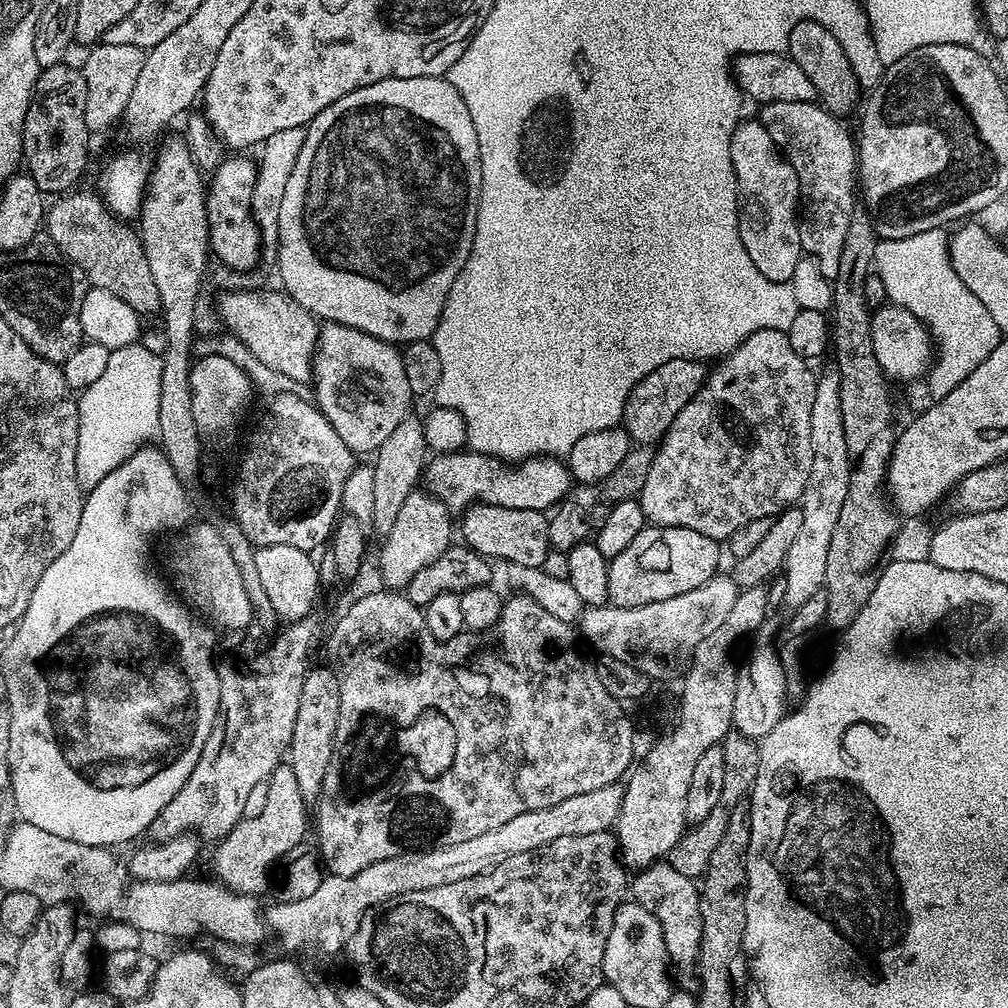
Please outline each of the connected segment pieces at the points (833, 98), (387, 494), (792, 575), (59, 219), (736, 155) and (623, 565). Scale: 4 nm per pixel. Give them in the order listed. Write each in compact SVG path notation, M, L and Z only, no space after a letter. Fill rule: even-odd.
M800 20L794 30L790 30L786 52L813 83L821 105L834 116L847 117L846 114L855 108L859 96L862 95L862 89L840 40L834 38L834 34L830 34L830 30L826 30L826 26L818 21Z
M409 414L404 417L398 426L394 426L394 434L382 442L382 446L377 448L374 453L376 464L371 465L374 474L374 514L372 515L372 524L374 528L380 531L380 534L386 534L390 526L394 526L394 518L398 518L398 510L402 510L402 502L417 487L422 473L426 467L426 449L428 443L424 437L424 421L418 415Z
M832 366L816 376L814 406L810 409L810 450L814 450L810 478L806 478L806 490L800 495L798 505L802 510L802 527L797 540L790 546L790 554L786 554L782 569L786 580L783 607L790 610L800 609L808 598L825 589L826 554L830 554L830 538L834 526L838 526L838 514L842 514L842 502L846 502L846 490L854 467L846 446L846 430L842 426L840 375Z
M69 191L61 195L56 205L46 212L46 235L54 241L58 250L71 264L84 272L84 279L93 288L110 290L118 294L135 312L161 311L158 286L154 286L154 274L150 274L150 262L146 262L144 247L131 223L115 216L99 195L92 192Z
M741 119L730 138L730 162L734 162L736 194L738 197L738 226L742 246L750 254L750 262L758 266L766 278L774 282L788 282L802 257L800 246L800 183L784 159L783 152L766 132L759 119Z
M646 526L641 530L638 534L638 538L634 538L634 542L630 542L630 546L626 546L626 550L622 550L622 554L618 554L617 556L611 557L610 563L608 565L608 573L610 574L610 594L608 595L609 601L613 604L617 604L618 606L622 606L625 608L626 606L646 606L646 602L662 602L664 598L678 598L678 594L686 594L686 590L694 590L698 586L702 586L704 583L708 581L712 576L717 575L718 569L716 568L720 564L720 550L722 554L722 548L717 541L711 540L710 538L706 538L706 534L698 534L698 530L686 530L685 528L661 528L659 526Z

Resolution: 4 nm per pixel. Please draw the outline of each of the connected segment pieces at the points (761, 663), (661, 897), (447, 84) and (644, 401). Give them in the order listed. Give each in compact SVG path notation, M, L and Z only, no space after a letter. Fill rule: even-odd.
M765 619L751 641L753 644L748 652L748 661L742 664L736 674L732 727L757 742L763 740L766 734L770 734L770 730L774 730L774 726L778 726L778 722L786 715L786 675L783 674L777 645L772 645L772 639L779 628L778 621Z
M657 862L649 868L639 869L630 880L631 899L646 906L646 910L658 918L662 934L666 938L668 959L678 977L679 987L685 990L693 987L693 973L696 972L696 959L702 942L700 888L692 884L695 884L693 877L678 874L678 870L674 870L674 866L667 862Z
M444 76L379 80L338 98L338 102L323 108L307 125L302 154L298 154L298 162L294 162L294 174L290 174L290 182L286 182L286 194L282 194L282 210L278 210L278 249L283 291L321 321L357 328L387 344L403 346L415 340L429 339L436 333L442 306L446 306L454 278L458 278L462 266L466 266L466 258L470 258L481 186L478 130L474 130L474 118L470 118L470 110L466 108L462 94L451 80Z
M674 358L670 362L662 362L658 370L650 370L646 378L639 380L626 398L622 421L633 445L652 446L663 440L682 406L686 406L686 402L690 402L690 398L694 398L694 394L703 386L705 375L705 361Z

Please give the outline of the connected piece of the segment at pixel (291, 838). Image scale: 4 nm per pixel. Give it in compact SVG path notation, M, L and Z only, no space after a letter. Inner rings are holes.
M290 766L278 767L267 781L269 793L262 814L237 822L234 830L215 845L216 853L212 856L211 875L229 892L253 898L267 890L268 875L271 872L273 875L274 869L295 844L305 843L304 831L310 828L310 810L302 798L302 790L298 790L294 770Z

